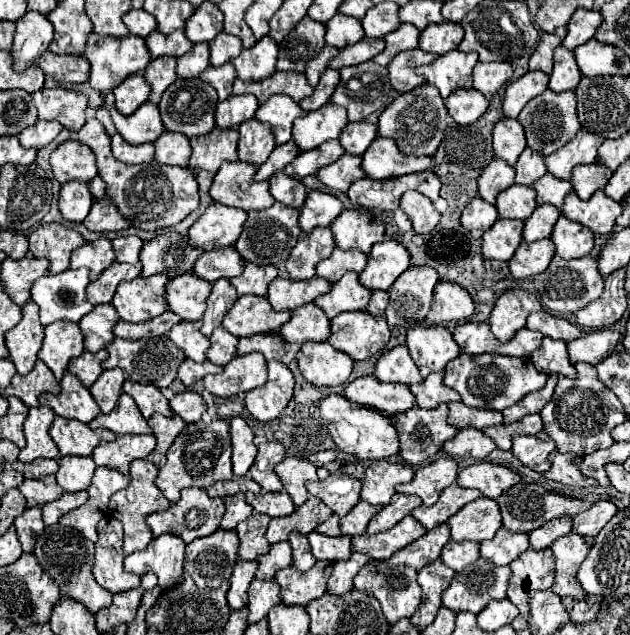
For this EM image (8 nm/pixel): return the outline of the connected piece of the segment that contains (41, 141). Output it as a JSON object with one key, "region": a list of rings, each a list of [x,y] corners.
{"region":[[[39,120],[37,124],[25,128],[21,134],[19,134],[19,140],[25,148],[43,148],[47,146],[59,132],[63,130],[63,126],[57,122],[57,120]]]}

